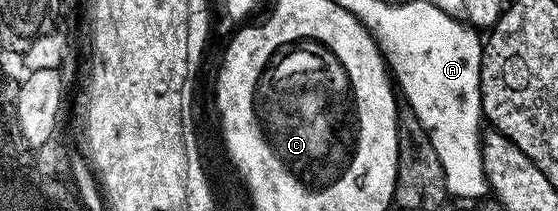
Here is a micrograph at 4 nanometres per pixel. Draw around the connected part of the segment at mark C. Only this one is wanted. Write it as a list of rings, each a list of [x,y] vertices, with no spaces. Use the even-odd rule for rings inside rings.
[[[290,37],[290,41],[278,41],[258,77],[254,77],[254,89],[250,89],[250,113],[254,113],[254,129],[262,137],[262,145],[274,153],[274,161],[294,177],[294,185],[302,185],[306,193],[330,193],[338,185],[338,177],[350,173],[354,157],[358,157],[358,145],[362,145],[362,113],[358,113],[358,89],[354,89],[354,77],[346,69],[346,61],[334,53],[334,45],[326,45],[322,37]]]

